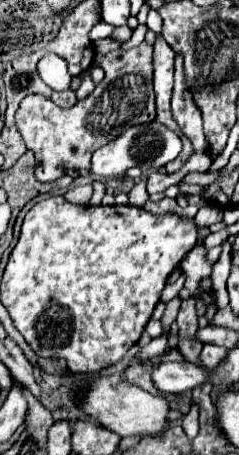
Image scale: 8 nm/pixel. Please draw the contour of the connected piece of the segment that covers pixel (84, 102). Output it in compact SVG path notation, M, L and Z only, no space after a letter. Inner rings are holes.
M142 43L128 51L114 51L106 57L96 57L106 71L104 79L86 97L78 99L74 107L62 109L44 95L28 95L16 111L16 127L20 129L26 147L36 157L36 179L54 181L66 171L80 171L90 167L92 153L114 141L124 129L132 125L146 125L154 121L154 91L152 91L152 45Z

